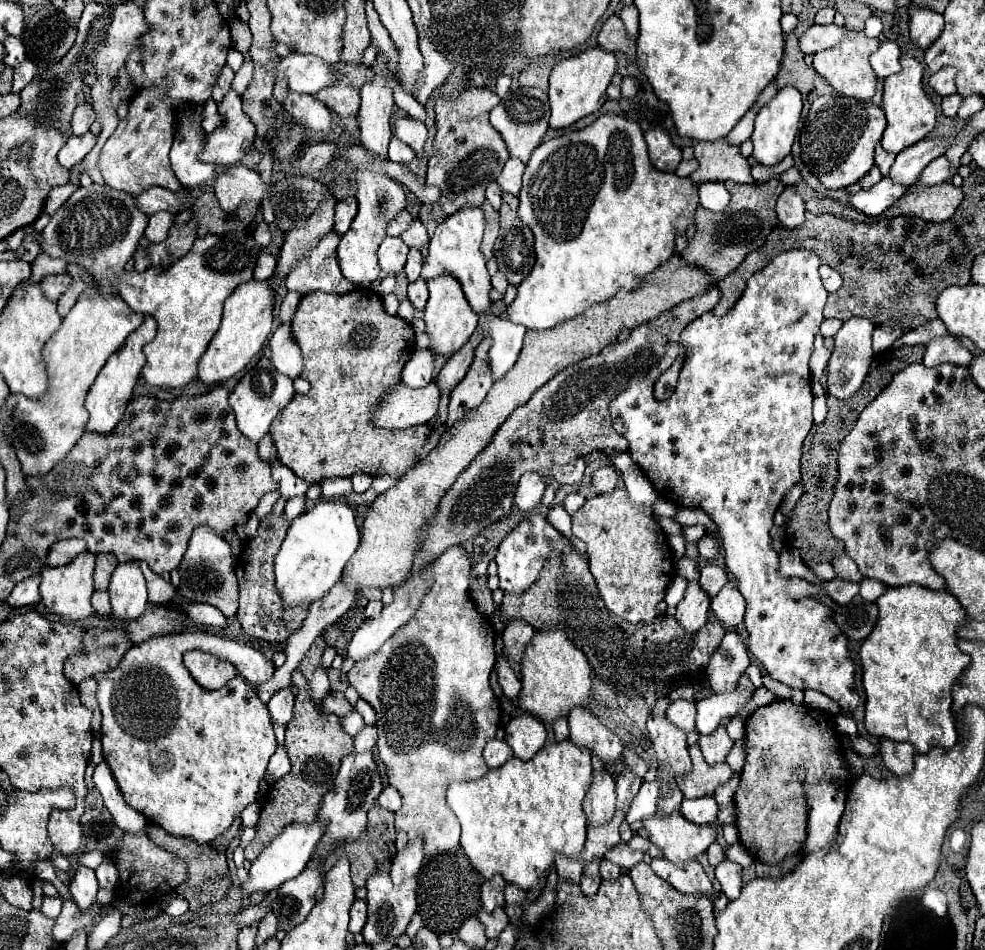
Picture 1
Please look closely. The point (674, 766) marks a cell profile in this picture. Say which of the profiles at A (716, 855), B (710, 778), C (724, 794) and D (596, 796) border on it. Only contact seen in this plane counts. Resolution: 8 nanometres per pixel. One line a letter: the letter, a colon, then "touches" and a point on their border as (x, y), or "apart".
A: apart
B: touches (688, 774)
C: apart
D: apart

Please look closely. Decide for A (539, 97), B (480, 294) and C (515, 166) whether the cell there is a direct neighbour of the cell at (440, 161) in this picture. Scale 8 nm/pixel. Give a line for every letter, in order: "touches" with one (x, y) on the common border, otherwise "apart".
A: touches (497, 130)
B: touches (460, 208)
C: touches (502, 168)

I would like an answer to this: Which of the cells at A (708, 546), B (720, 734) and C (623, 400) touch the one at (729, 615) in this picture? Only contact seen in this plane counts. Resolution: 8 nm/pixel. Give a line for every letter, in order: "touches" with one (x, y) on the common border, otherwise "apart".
A: apart
B: apart
C: touches (741, 596)

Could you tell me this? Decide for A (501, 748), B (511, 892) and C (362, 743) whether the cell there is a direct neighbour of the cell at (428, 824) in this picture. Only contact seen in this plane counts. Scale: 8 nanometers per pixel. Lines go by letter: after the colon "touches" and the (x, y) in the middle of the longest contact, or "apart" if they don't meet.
A: touches (483, 755)
B: apart
C: touches (376, 735)

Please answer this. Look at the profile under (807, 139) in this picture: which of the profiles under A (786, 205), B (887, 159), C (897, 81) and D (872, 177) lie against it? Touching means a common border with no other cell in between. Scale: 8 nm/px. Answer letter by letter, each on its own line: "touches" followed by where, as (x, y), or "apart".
A: apart
B: touches (874, 153)
C: touches (886, 123)
D: touches (861, 177)

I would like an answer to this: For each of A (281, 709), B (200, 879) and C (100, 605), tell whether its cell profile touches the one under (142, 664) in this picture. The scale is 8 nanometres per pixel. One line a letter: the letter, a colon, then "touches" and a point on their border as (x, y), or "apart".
A: touches (269, 713)
B: touches (192, 838)
C: apart

